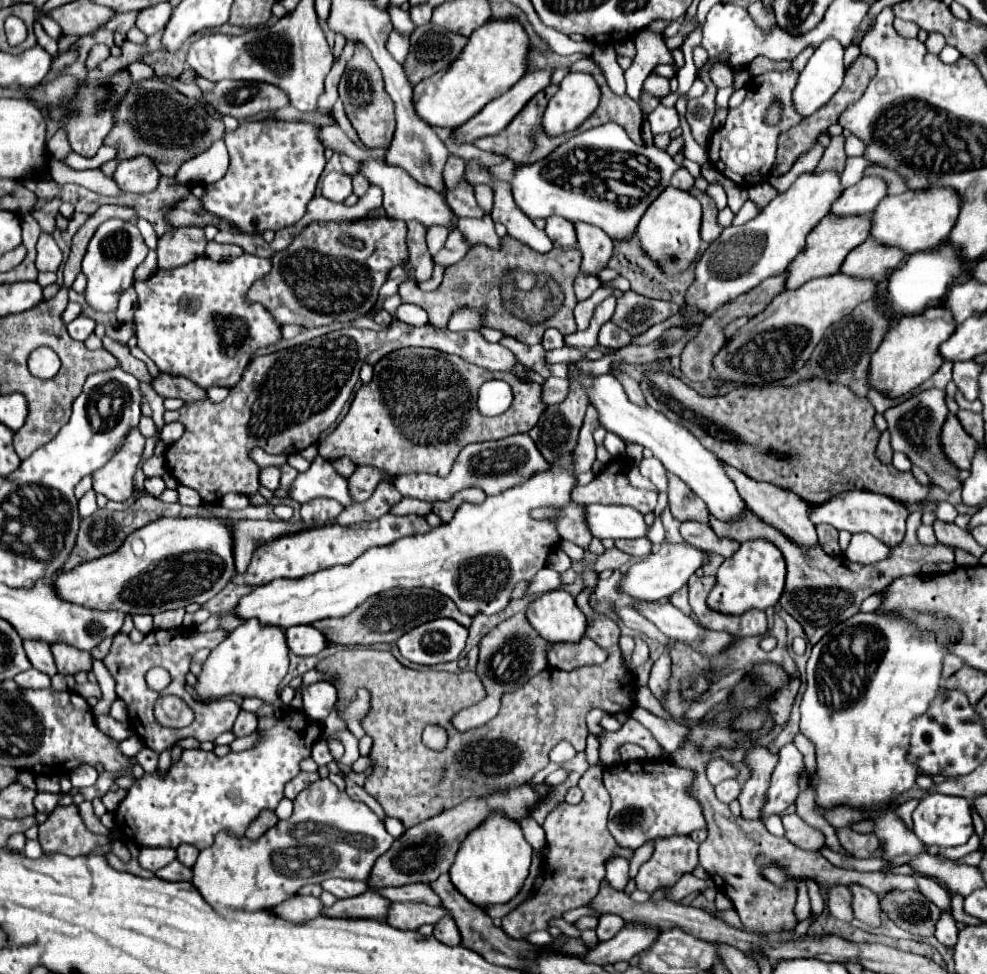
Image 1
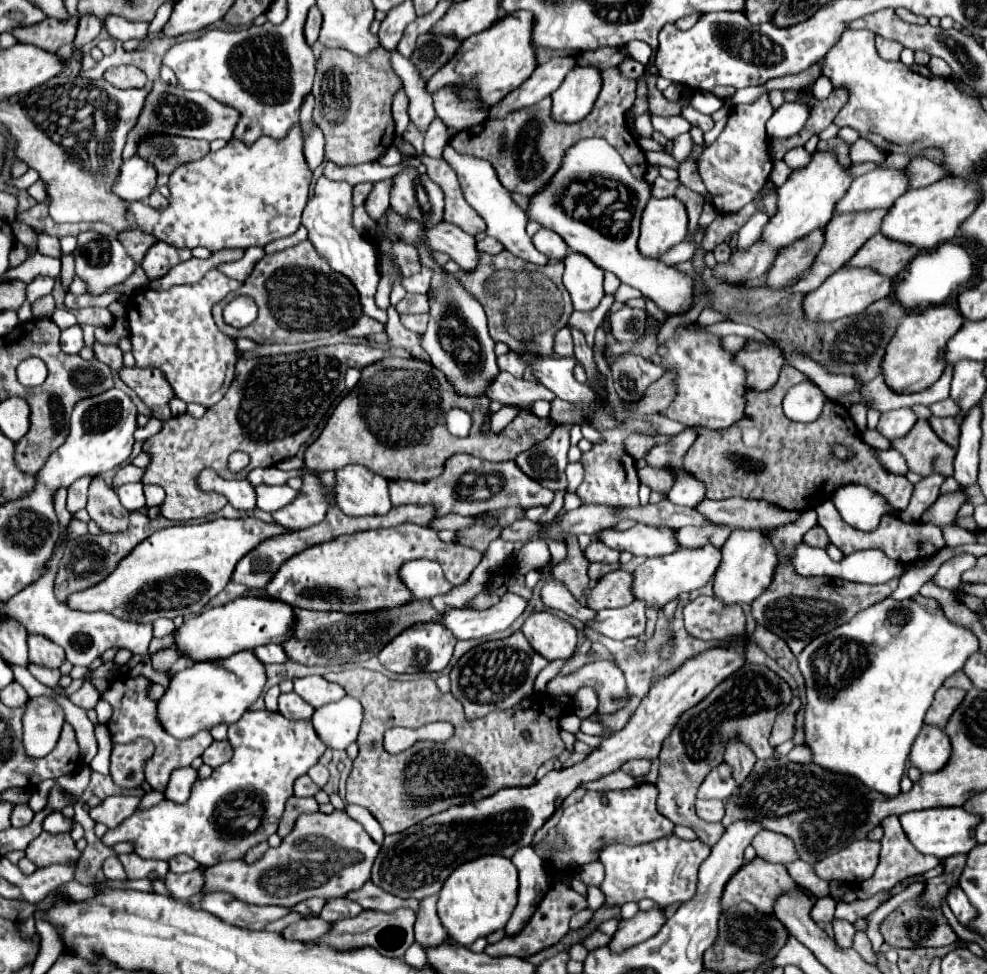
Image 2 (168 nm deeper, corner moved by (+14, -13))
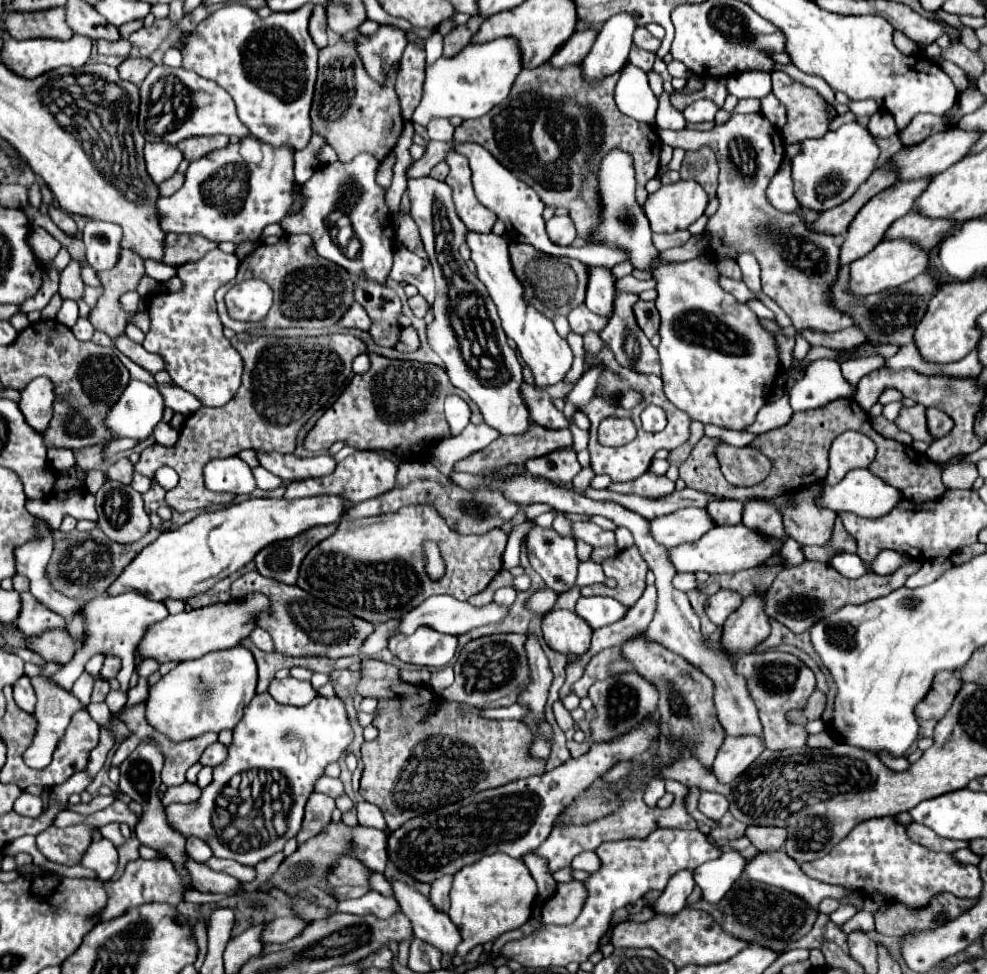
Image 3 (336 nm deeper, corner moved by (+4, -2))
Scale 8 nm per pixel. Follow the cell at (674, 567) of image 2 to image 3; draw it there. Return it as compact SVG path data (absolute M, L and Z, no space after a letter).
M738 523L738 525L718 525L718 527L710 529L700 541L684 543L684 545L678 545L678 547L670 549L670 559L676 567L676 571L690 571L690 573L706 571L710 575L714 575L714 573L736 573L736 571L750 569L750 567L756 567L756 565L764 563L770 555L780 551L780 547L782 547L780 539L762 537L758 531L748 529L742 523Z

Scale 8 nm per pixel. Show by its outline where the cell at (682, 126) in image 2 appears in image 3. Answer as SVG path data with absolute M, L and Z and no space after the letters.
M700 99L692 103L690 107L684 109L684 117L690 123L700 123L700 121L714 121L714 115L718 111L718 105L712 99Z

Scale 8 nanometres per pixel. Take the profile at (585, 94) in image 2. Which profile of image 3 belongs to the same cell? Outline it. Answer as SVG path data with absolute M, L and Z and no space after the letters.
M614 15L610 17L598 33L596 43L590 53L582 61L586 79L602 79L606 75L616 73L626 61L632 49L632 35L636 31L636 23L632 15Z

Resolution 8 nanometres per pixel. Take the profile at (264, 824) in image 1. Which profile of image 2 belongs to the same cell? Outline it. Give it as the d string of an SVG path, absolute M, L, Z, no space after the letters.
M263 841L257 844L256 846L254 846L254 848L250 848L250 850L246 852L244 861L247 862L248 864L254 863L256 860L260 859L264 855L268 848L269 844L267 841Z

